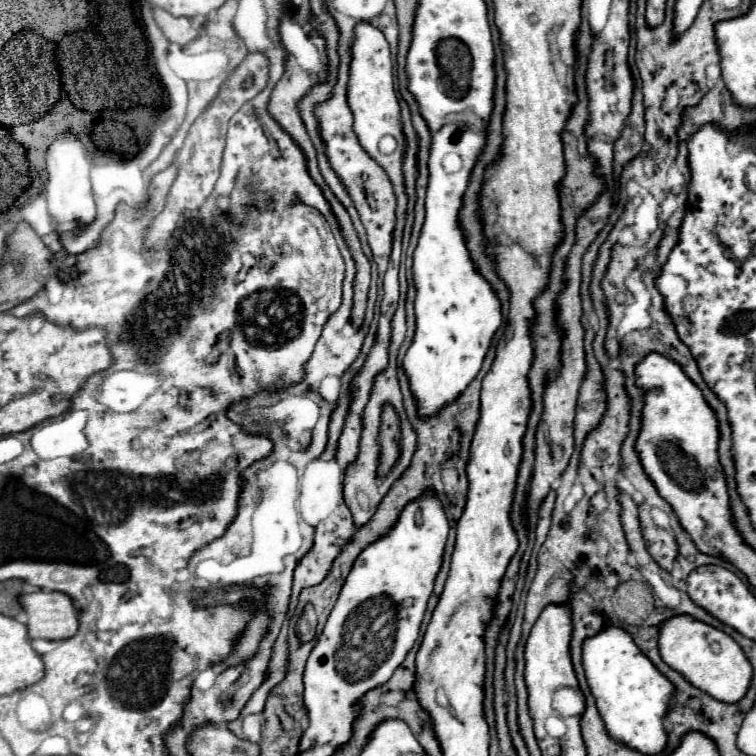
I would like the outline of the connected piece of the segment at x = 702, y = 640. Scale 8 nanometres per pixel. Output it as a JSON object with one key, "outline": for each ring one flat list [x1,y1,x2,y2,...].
{"outline":[[689,615,671,617,661,625,659,651,671,669,681,673,693,687,717,697,717,701,741,701,751,685,753,669,743,649,721,629,713,629,711,625,705,625]]}

